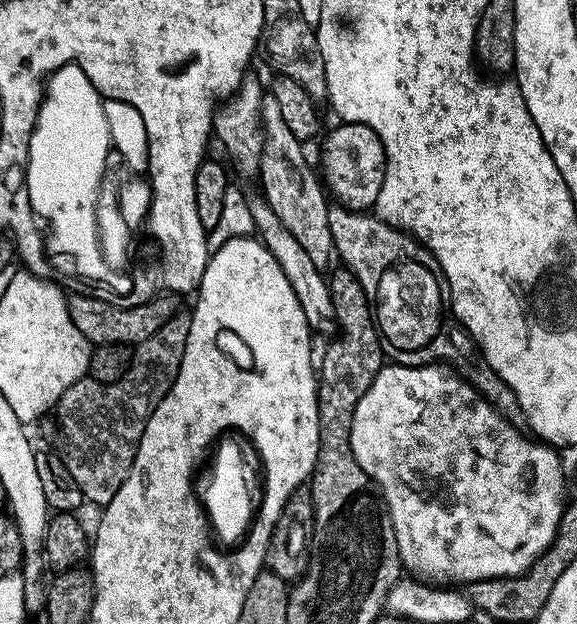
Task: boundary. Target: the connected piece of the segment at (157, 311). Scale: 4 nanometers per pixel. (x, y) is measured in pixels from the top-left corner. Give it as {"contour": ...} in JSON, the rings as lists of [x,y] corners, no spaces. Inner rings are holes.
{"contour":[[[70,292],[67,299],[73,321],[79,326],[81,333],[89,339],[90,345],[127,344],[136,346],[147,338],[151,338],[151,334],[155,334],[159,330],[159,326],[163,326],[163,322],[167,322],[167,318],[171,318],[179,311],[176,295],[160,295],[154,300],[142,299],[139,304],[114,302],[112,299],[102,298],[97,294],[82,294],[81,292]]]}

